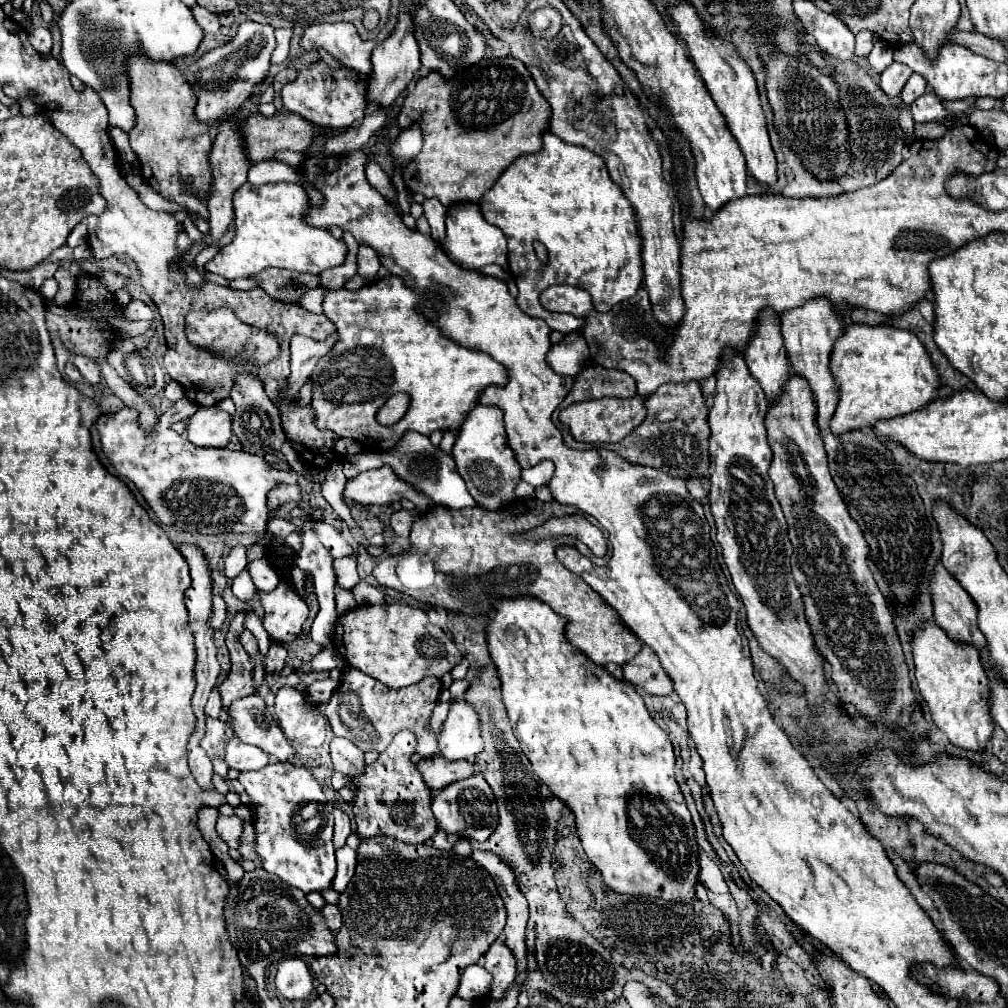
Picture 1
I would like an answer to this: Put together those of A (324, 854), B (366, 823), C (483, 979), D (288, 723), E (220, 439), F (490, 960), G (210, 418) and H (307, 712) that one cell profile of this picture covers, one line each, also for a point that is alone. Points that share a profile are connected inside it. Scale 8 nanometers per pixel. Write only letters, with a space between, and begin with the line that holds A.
A
B
C
D H
E G
F

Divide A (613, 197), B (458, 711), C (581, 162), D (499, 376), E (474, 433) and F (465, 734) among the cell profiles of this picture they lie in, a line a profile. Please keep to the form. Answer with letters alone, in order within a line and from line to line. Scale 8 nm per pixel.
A C
B F
D
E

